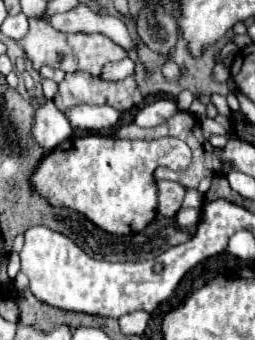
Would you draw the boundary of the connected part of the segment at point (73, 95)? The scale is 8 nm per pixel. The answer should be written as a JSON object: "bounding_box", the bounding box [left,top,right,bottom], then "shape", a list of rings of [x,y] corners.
{"bounding_box":[52,72,144,112],"shape":[[[72,72],[58,84],[58,94],[52,102],[58,108],[70,108],[74,104],[106,104],[126,112],[138,106],[142,100],[144,98],[134,76],[118,82],[104,82],[88,72]]]}

